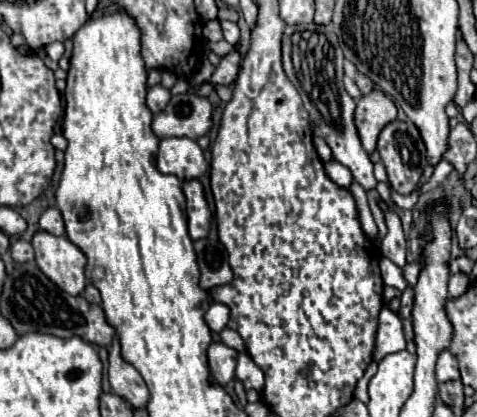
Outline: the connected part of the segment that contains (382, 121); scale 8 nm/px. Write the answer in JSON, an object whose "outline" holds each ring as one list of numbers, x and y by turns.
{"outline":[[374,89,370,95,364,95,356,105,356,127,360,133,360,141,368,153,376,149,376,141,380,131,396,119,396,105,394,99,388,97,384,91]]}

